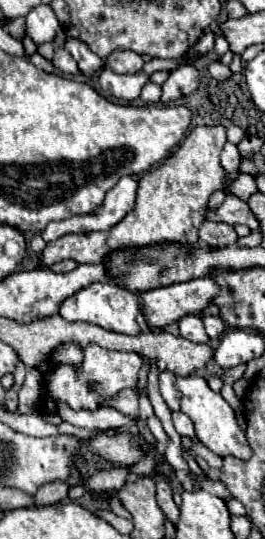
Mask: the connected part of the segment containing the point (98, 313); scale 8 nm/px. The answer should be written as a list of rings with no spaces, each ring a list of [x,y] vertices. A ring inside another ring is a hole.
[[[98,281],[94,285],[88,285],[86,289],[80,289],[72,297],[68,297],[66,301],[62,301],[60,315],[66,321],[86,321],[86,323],[98,325],[98,327],[108,329],[108,331],[136,335],[136,333],[140,333],[140,327],[136,323],[136,307],[138,307],[138,303],[140,303],[138,293],[130,293],[124,287],[114,285],[114,283]]]

